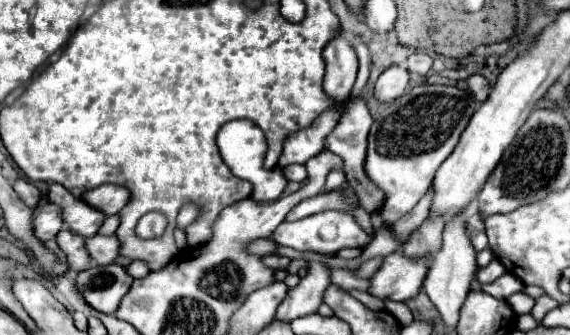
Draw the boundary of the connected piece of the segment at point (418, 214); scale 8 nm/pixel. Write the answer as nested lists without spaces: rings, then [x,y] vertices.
[[[430,187],[428,193],[418,201],[418,205],[416,205],[408,215],[404,215],[398,223],[394,223],[394,233],[396,233],[396,237],[398,237],[402,243],[404,243],[406,237],[408,237],[414,229],[418,229],[418,227],[422,225],[422,221],[428,217],[432,199],[434,199],[434,189]]]

